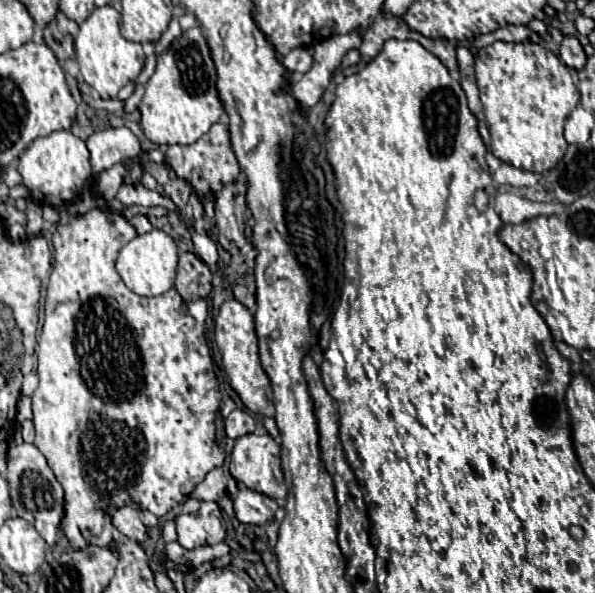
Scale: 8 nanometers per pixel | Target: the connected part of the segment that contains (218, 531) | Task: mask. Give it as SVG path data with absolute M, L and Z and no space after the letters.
M202 502L196 514L180 514L176 528L178 542L188 550L222 542L226 536L224 514L216 502Z

